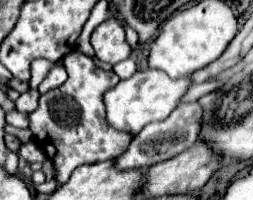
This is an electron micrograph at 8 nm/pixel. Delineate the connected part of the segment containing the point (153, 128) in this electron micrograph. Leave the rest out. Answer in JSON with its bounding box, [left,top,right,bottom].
[116,100,202,168]

